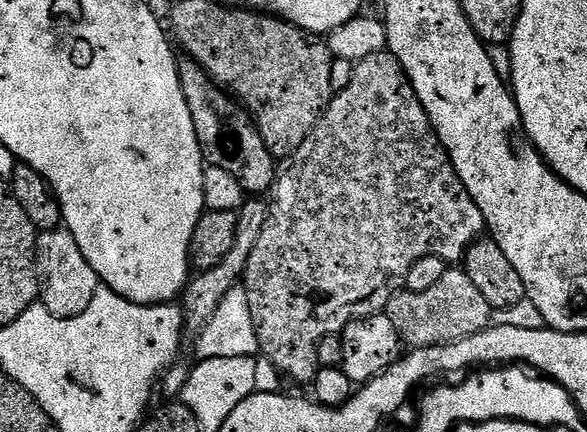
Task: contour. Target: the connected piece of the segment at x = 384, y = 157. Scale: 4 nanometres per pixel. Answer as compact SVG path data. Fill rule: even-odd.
M385 50L378 54L372 54L361 64L351 69L352 81L344 89L337 91L332 97L332 103L328 111L320 118L313 132L302 142L302 146L287 161L288 169L277 175L276 183L270 193L270 211L266 230L262 232L262 238L258 246L254 248L254 254L250 254L248 268L242 277L242 287L250 298L250 314L254 314L254 326L258 334L260 352L280 372L285 372L292 380L300 384L311 385L316 379L316 373L320 371L320 344L331 336L340 336L344 328L355 320L361 320L367 316L379 316L387 309L388 303L393 296L405 287L410 266L418 262L418 258L437 256L446 262L460 262L465 259L465 252L477 240L485 235L486 225L482 218L482 210L470 198L462 178L452 165L452 159L448 151L442 146L438 138L436 128L430 122L406 70L394 58L392 53Z

